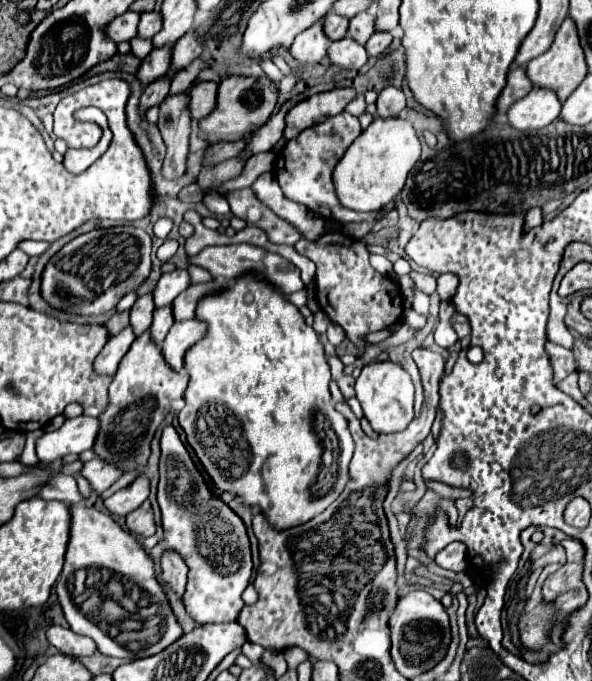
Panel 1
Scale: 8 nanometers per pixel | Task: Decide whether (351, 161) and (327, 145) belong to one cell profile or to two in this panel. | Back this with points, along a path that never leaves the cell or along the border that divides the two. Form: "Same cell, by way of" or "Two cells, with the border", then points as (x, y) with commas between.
Two cells, with the border (363, 130), (336, 164), (332, 172), (332, 180), (336, 196), (344, 208), (359, 213), (377, 213)

